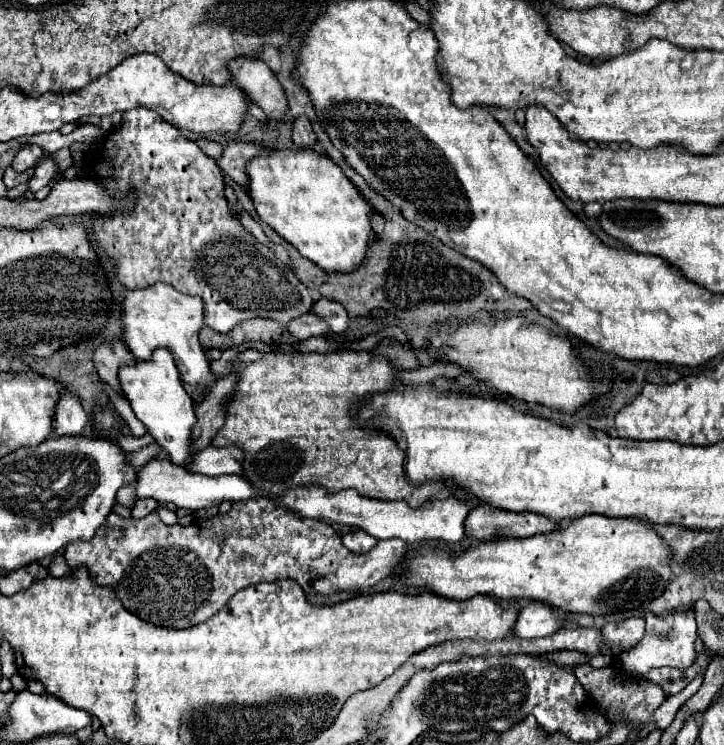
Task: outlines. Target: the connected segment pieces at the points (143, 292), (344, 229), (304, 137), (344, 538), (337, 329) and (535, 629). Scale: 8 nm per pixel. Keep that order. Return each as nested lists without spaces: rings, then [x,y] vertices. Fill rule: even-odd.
[[[157,281],[145,289],[127,289],[125,297],[119,303],[119,309],[123,311],[123,341],[129,347],[129,351],[135,355],[135,359],[149,359],[155,347],[167,347],[175,359],[183,383],[195,387],[207,387],[213,383],[213,373],[205,357],[205,349],[199,343],[199,329],[203,327],[203,299],[183,295],[173,285]]]
[[[269,149],[253,157],[247,163],[249,197],[257,209],[261,221],[265,221],[275,233],[291,243],[303,257],[311,259],[325,271],[355,271],[363,261],[367,243],[373,239],[371,207],[343,175],[343,171],[325,155],[315,149]]]
[[[299,115],[293,119],[293,143],[295,143],[295,147],[313,147],[315,145],[315,133],[311,129],[311,121],[305,115]]]
[[[353,531],[353,533],[341,533],[341,543],[355,553],[367,553],[377,541],[371,539],[371,535],[367,535],[365,531]]]
[[[319,297],[317,301],[313,301],[311,313],[321,317],[329,325],[329,329],[333,333],[343,333],[347,329],[349,317],[347,317],[345,307],[341,307],[341,303],[335,303],[335,301],[329,301],[325,297]]]
[[[533,601],[523,605],[523,609],[519,611],[515,627],[513,627],[513,635],[533,639],[533,637],[551,635],[553,631],[559,631],[561,627],[563,627],[561,615],[555,609]]]

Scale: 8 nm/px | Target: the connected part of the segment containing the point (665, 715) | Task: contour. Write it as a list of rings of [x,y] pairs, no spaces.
[[[697,675],[689,689],[685,689],[683,693],[679,693],[679,695],[675,695],[675,697],[667,697],[667,701],[665,701],[657,711],[655,711],[657,729],[665,729],[665,727],[675,719],[677,711],[681,709],[681,705],[683,705],[691,695],[695,695],[695,693],[697,693],[697,689],[701,687],[701,681],[703,681],[703,675]]]

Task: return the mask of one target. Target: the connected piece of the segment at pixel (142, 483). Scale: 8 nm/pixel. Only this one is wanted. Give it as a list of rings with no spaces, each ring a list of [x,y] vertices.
[[[169,457],[147,461],[137,471],[137,489],[135,489],[137,499],[151,497],[159,503],[173,503],[175,507],[183,507],[183,509],[191,509],[191,511],[215,507],[215,505],[221,505],[223,501],[231,501],[231,503],[245,501],[259,493],[261,491],[251,487],[251,483],[247,483],[247,479],[243,475],[221,475],[221,477],[193,475],[193,473],[187,473],[185,467],[171,463]]]

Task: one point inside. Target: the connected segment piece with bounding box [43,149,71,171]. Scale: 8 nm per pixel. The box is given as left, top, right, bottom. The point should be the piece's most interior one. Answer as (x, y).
(63, 157)

